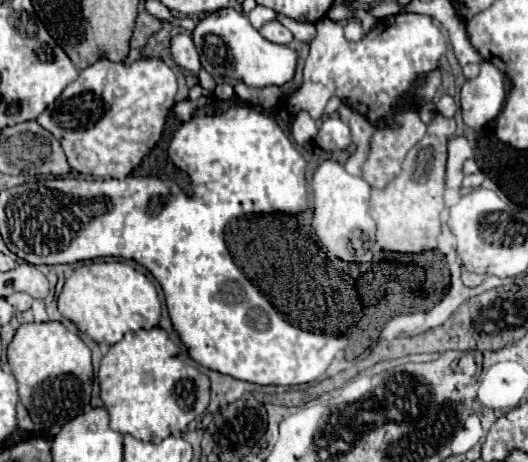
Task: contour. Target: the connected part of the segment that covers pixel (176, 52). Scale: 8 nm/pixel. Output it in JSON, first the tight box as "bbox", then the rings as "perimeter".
{"bbox":[170,32,200,72],"perimeter":[[[188,32],[176,34],[170,40],[170,54],[172,54],[172,60],[180,68],[186,68],[190,72],[198,72],[200,70],[200,58],[198,58],[198,52],[194,48],[192,36]]]}

